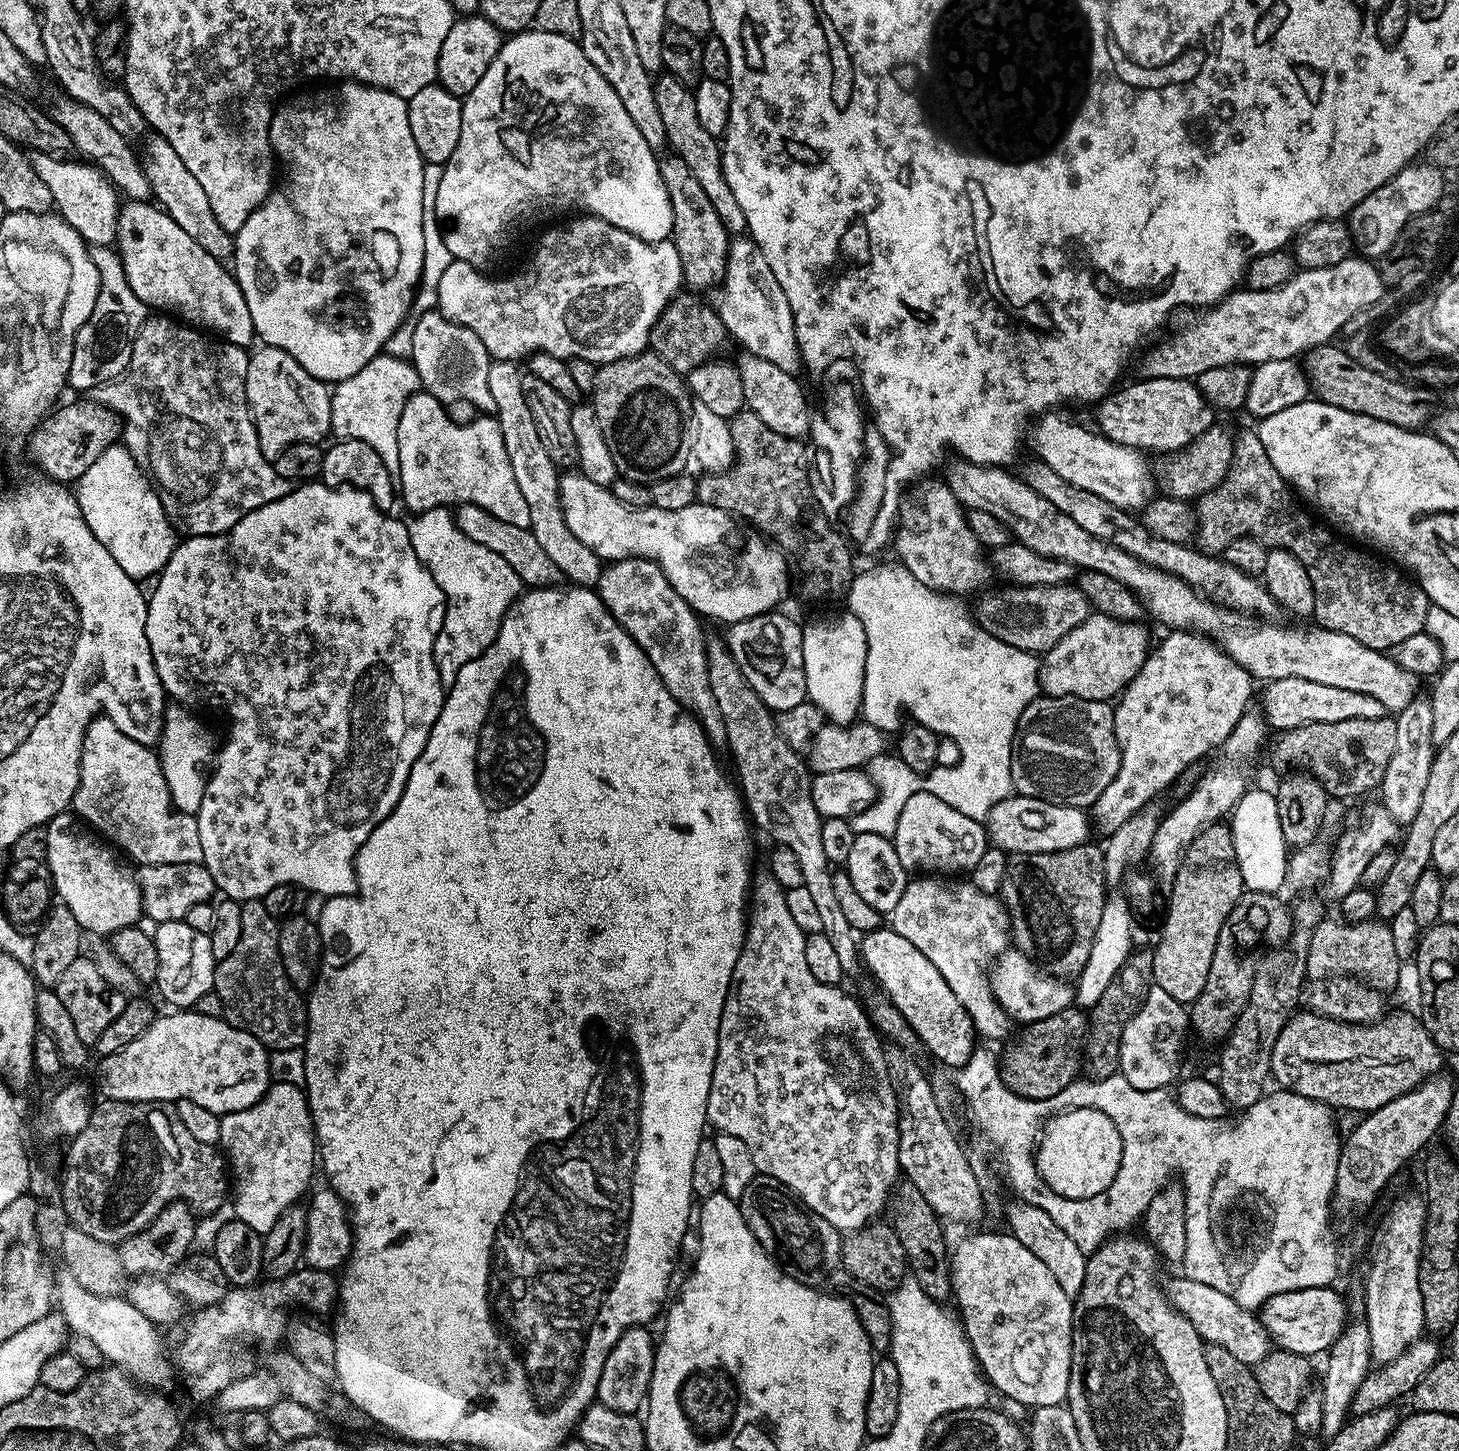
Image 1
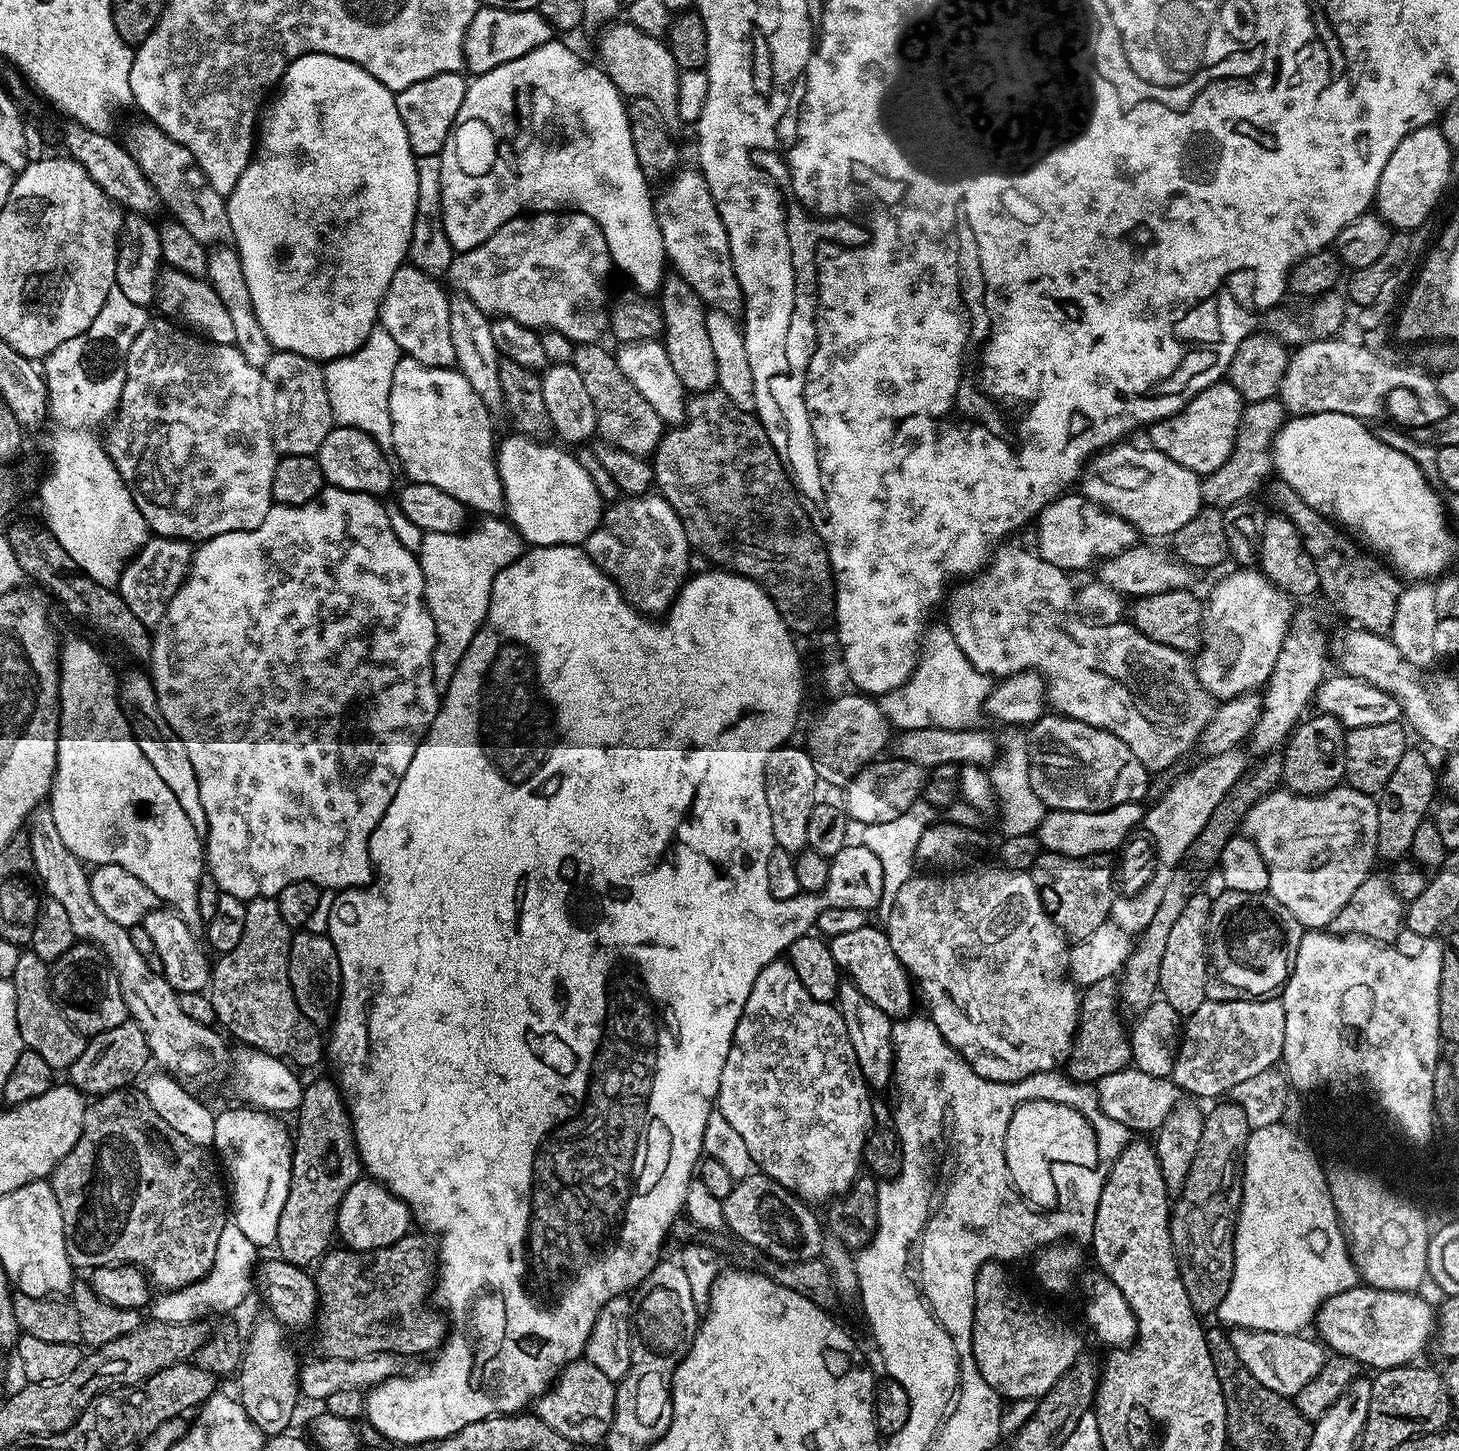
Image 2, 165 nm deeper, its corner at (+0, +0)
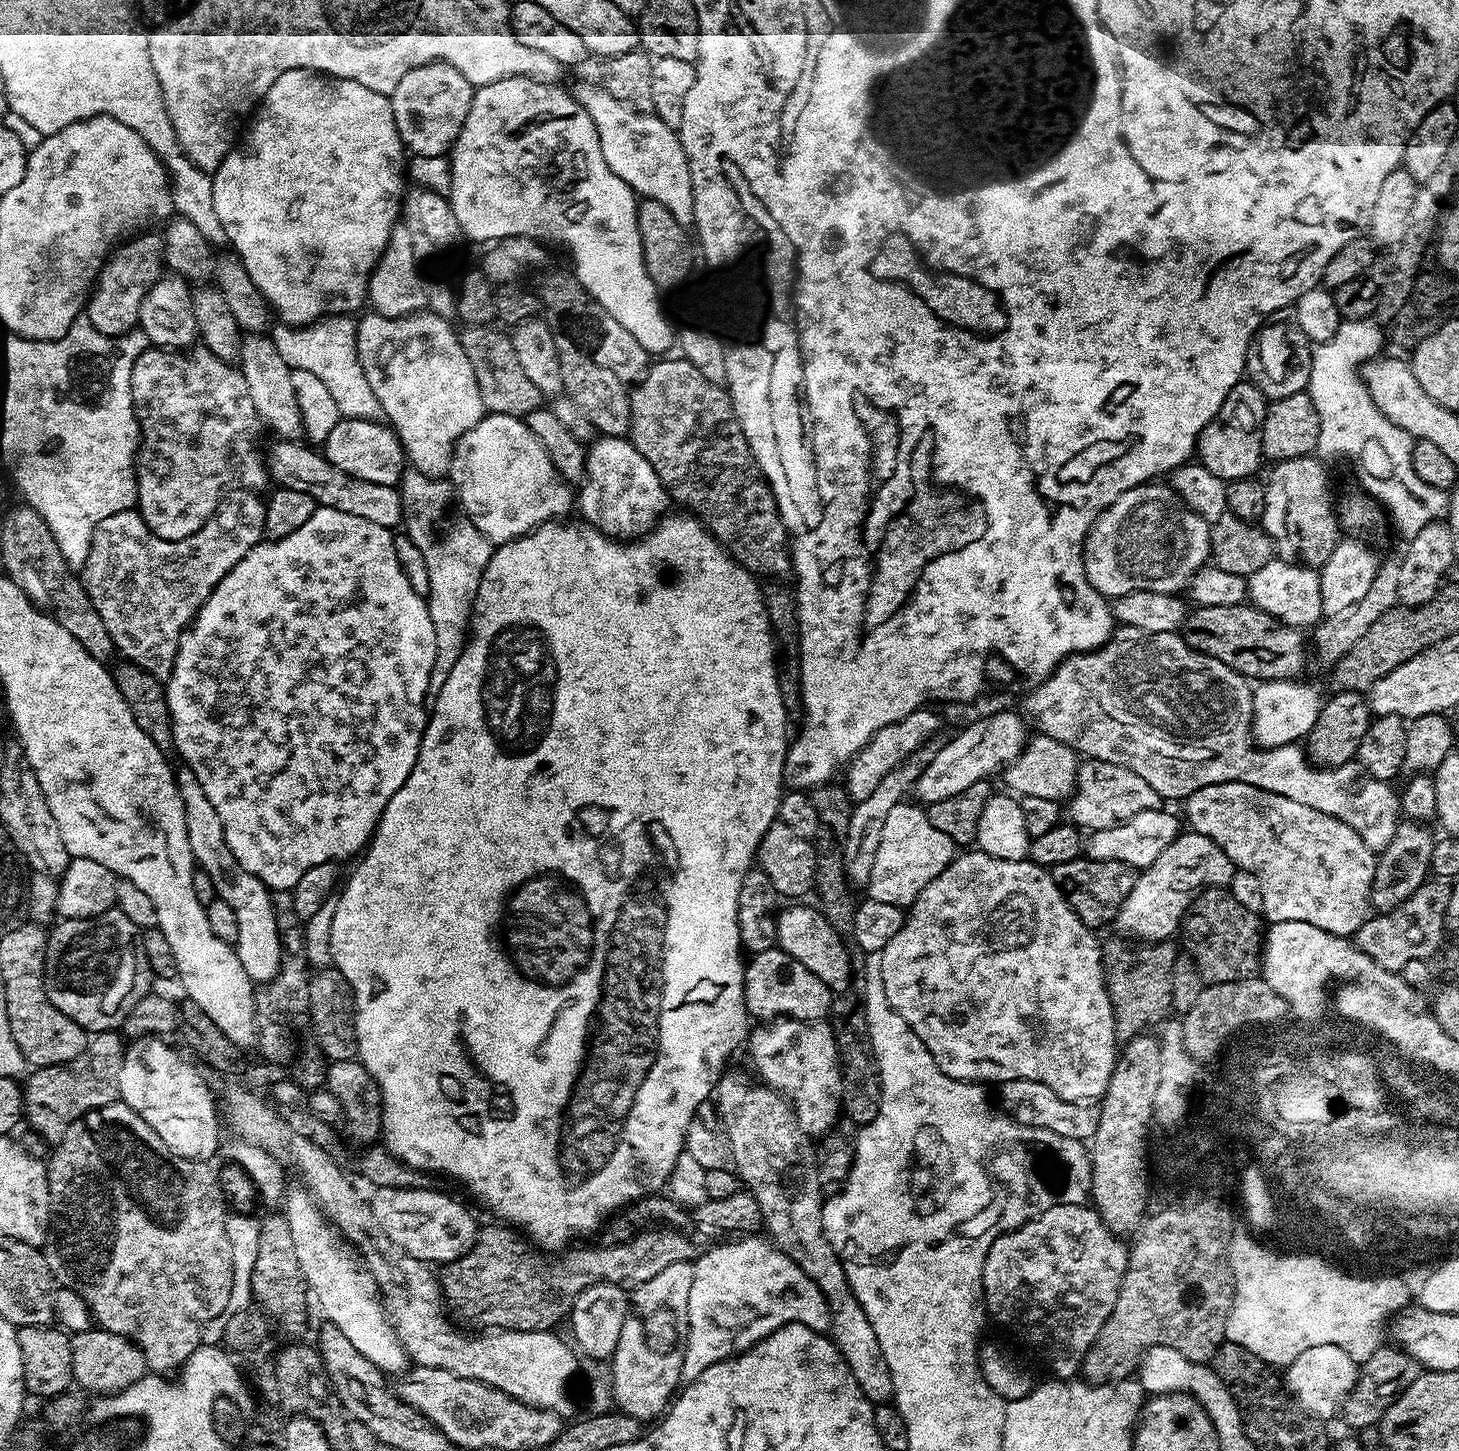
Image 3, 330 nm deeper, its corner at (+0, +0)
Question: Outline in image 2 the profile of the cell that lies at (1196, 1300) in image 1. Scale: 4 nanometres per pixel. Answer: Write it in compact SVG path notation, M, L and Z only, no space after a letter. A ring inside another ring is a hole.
M1233 1327L1228 1332L1228 1341L1234 1346L1242 1366L1246 1366L1246 1370L1266 1386L1266 1390L1274 1390L1274 1394L1289 1398L1295 1398L1302 1386L1316 1378L1326 1359L1325 1345L1306 1337L1291 1332L1256 1332L1240 1327Z

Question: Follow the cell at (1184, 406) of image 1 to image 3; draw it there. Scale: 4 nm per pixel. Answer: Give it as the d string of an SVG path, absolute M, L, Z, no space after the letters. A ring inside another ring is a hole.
M1251 382L1235 384L1226 394L1220 413L1200 432L1200 441L1196 443L1195 455L1206 470L1225 482L1246 480L1257 475L1260 464L1265 463L1262 450L1262 426L1266 411L1266 398Z

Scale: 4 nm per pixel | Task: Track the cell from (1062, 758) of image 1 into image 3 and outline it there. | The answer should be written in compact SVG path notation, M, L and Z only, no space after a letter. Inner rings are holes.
M1089 759L1084 763L1079 765L1076 790L1066 804L1067 815L1068 812L1072 815L1069 816L1071 823L1077 828L1094 833L1098 830L1106 830L1110 826L1118 826L1134 818L1134 814L1142 810L1161 807L1162 797L1158 794L1158 790L1154 790L1154 786L1149 786L1143 778L1138 778L1134 770L1101 760Z

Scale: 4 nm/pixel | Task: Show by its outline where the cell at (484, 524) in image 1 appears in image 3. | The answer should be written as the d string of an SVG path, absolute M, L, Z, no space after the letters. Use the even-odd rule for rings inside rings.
M277 439L275 443L269 452L267 449L266 467L269 477L279 487L302 490L302 494L314 498L317 505L322 508L342 510L342 514L358 514L358 518L366 518L383 528L396 530L399 529L399 524L401 527L404 507L399 487L378 486L378 482L366 482L362 478L354 478L338 470L338 466L334 466L315 447L307 443L281 439Z

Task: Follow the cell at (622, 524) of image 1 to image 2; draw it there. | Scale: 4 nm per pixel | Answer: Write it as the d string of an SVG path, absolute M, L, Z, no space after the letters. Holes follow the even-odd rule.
M523 434L508 436L499 441L496 450L496 465L504 491L504 507L507 519L516 533L524 539L525 545L549 548L555 544L583 545L584 541L601 523L605 512L599 490L595 488L590 475L579 464L577 457L563 447L555 448L552 442L541 442Z

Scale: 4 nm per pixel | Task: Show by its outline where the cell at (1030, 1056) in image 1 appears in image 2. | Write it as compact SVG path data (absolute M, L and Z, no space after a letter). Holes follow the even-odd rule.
M1102 978L1102 982L1094 982L1083 989L1080 996L1080 1022L1076 1039L1072 1041L1072 1051L1066 1061L1066 1072L1079 1085L1095 1085L1106 1074L1114 1074L1118 1070L1132 1064L1132 1041L1129 1029L1120 1021L1121 1009L1118 1007L1118 984L1113 978Z

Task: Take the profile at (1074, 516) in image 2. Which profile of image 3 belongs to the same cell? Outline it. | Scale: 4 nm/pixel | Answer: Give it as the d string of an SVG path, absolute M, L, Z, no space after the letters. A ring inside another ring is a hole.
M1149 482L1126 490L1126 494L1100 513L1088 531L1084 540L1086 578L1105 598L1125 596L1138 590L1183 593L1183 588L1185 591L1191 585L1193 576L1209 563L1212 555L1209 522L1189 509L1173 487L1160 483L1164 482Z

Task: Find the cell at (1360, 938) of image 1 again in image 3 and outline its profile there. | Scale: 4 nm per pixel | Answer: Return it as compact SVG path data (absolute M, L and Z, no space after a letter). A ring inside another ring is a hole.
M1401 819L1394 830L1394 838L1376 856L1376 869L1372 883L1371 907L1377 913L1389 912L1410 898L1418 886L1422 886L1429 879L1432 866L1432 855L1436 840L1427 823Z

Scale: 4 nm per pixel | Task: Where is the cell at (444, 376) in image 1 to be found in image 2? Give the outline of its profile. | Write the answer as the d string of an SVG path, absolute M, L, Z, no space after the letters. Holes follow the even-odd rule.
M405 263L394 274L390 286L386 290L384 300L380 303L379 323L390 332L395 342L400 344L404 356L413 356L418 362L435 368L451 368L456 363L454 338L450 334L449 293L444 293L441 281L435 276L428 276L412 263Z

